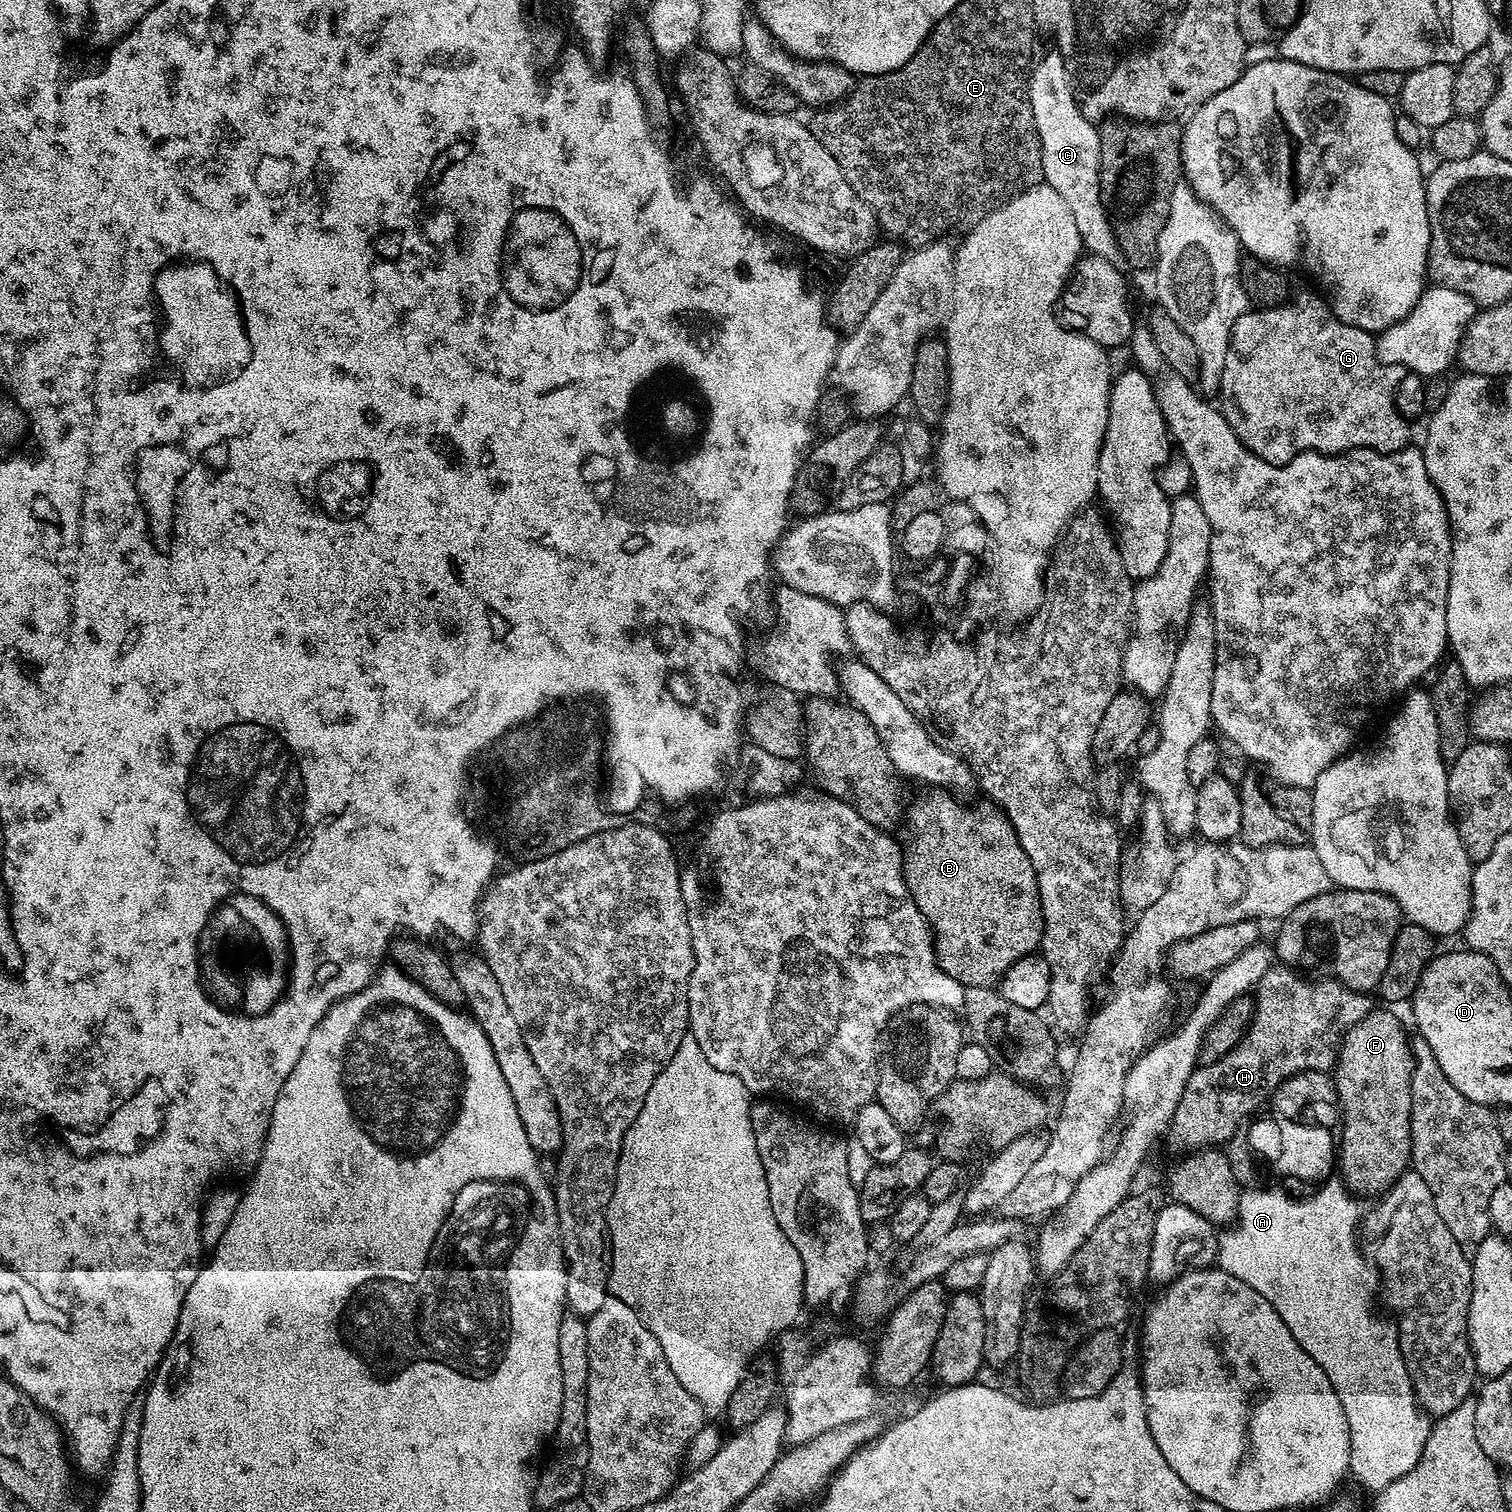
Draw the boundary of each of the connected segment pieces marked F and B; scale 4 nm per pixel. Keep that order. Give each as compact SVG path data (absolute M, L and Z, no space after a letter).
M1373 1010L1344 1035L1344 1042L1340 1046L1334 1069L1336 1099L1342 1113L1342 1123L1338 1128L1338 1176L1344 1181L1349 1192L1357 1197L1376 1195L1379 1197L1395 1184L1401 1174L1409 1171L1412 1163L1411 1081L1410 1035L1408 1036L1407 1030L1400 1025L1400 1020L1394 1013Z
M928 790L925 796L920 796L916 801L909 803L906 808L906 828L912 831L913 840L909 842L904 852L904 881L926 922L932 927L934 943L936 945L936 961L940 968L950 978L954 978L965 988L996 988L1000 980L1012 966L1024 956L1031 956L1040 947L1040 939L1044 936L1044 915L1040 909L1040 895L1038 882L1034 874L1034 866L1030 866L1030 858L1026 858L1026 850L1016 837L1014 826L1007 816L995 806L989 808L963 808L957 797L946 790Z

